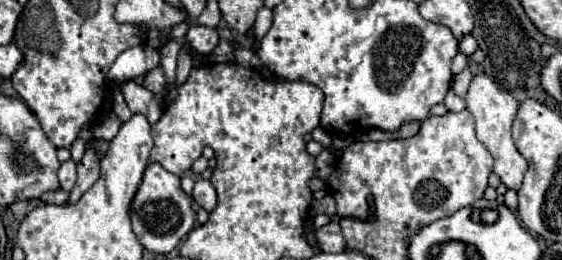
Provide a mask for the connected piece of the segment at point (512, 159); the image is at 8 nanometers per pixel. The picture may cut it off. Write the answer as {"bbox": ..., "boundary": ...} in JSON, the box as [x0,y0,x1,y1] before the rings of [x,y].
{"bbox":[465,74,527,190],"boundary":[[[475,74],[473,80],[471,80],[471,86],[469,86],[469,92],[465,96],[465,102],[467,102],[467,110],[473,114],[475,118],[475,126],[477,126],[477,140],[489,150],[489,154],[493,156],[495,160],[495,166],[493,166],[493,172],[501,178],[501,182],[507,186],[507,188],[513,188],[513,190],[519,190],[521,186],[521,180],[525,176],[525,170],[527,170],[527,162],[525,158],[521,158],[521,154],[517,152],[513,140],[511,140],[511,124],[513,124],[513,118],[517,114],[517,106],[519,102],[505,90],[501,90],[489,76],[485,74]]]}

